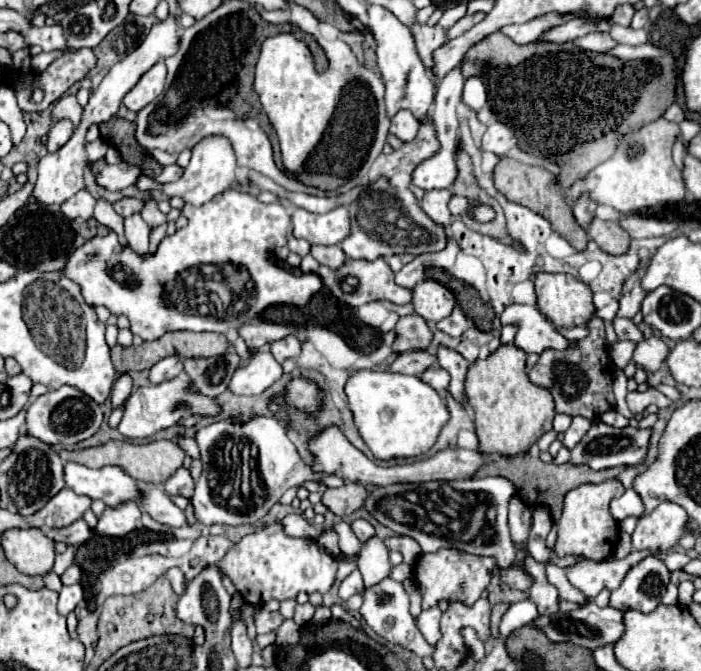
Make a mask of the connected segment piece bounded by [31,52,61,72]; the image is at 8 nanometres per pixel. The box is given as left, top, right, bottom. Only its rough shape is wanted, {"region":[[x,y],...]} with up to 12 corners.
{"region":[[43,52],[31,58],[31,68],[43,72],[57,54]]}

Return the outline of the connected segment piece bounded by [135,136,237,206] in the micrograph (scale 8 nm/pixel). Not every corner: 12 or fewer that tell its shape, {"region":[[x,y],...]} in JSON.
{"region":[[225,136],[195,144],[173,184],[141,176],[141,192],[159,190],[193,206],[235,182],[235,154]]}

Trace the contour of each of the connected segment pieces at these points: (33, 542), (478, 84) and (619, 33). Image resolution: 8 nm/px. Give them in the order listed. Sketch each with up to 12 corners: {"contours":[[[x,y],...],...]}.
{"contours":[[[39,528],[1,534],[7,560],[23,574],[47,574],[55,548]],[[479,76],[467,78],[463,102],[481,110],[487,102],[487,88]],[[613,26],[611,36],[629,46],[649,40],[647,30]]]}

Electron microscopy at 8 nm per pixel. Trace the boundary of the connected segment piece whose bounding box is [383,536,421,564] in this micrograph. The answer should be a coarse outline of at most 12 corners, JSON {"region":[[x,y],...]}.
{"region":[[389,536],[387,550],[399,550],[409,564],[417,560],[421,548],[409,536]]}

